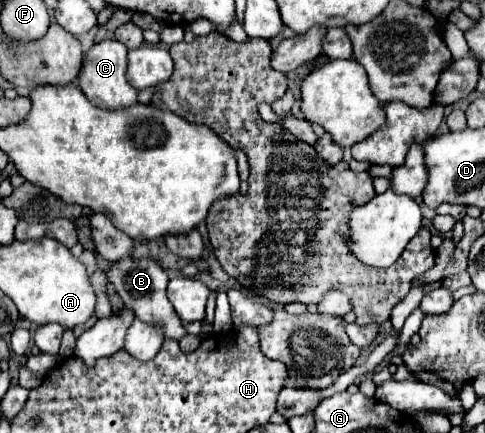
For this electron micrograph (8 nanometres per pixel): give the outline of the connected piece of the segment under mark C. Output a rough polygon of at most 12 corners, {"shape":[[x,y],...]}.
{"shape":[[112,38],[84,56],[78,86],[106,110],[138,102],[128,48]]}

